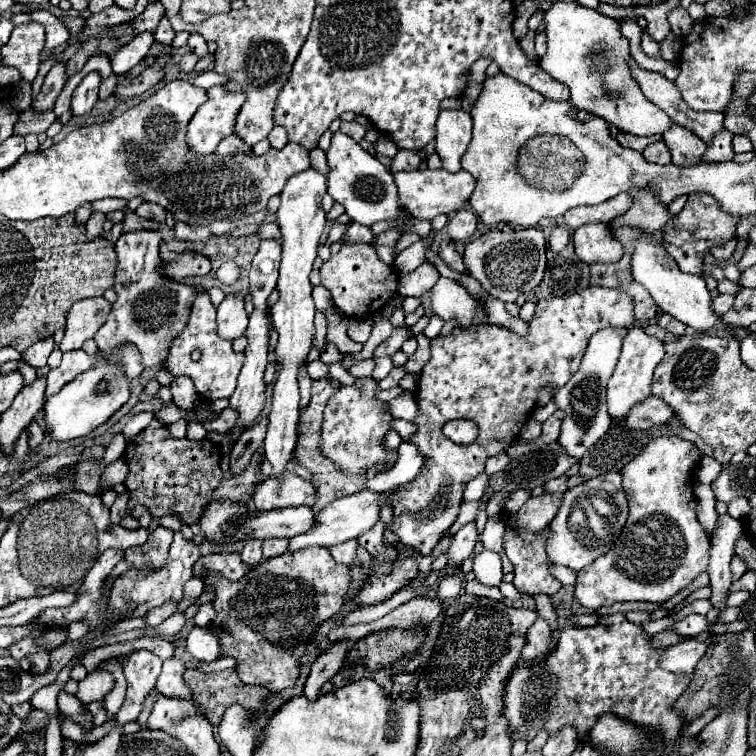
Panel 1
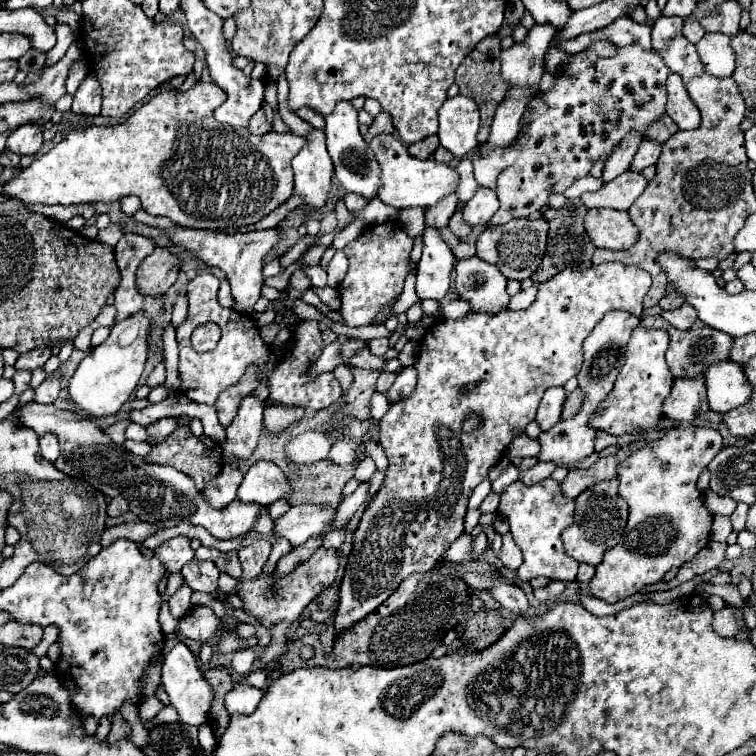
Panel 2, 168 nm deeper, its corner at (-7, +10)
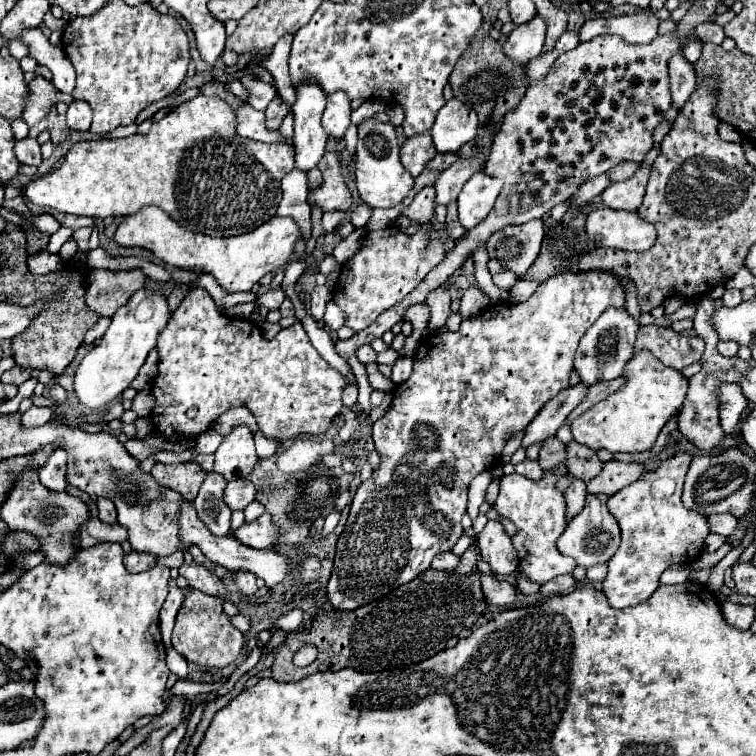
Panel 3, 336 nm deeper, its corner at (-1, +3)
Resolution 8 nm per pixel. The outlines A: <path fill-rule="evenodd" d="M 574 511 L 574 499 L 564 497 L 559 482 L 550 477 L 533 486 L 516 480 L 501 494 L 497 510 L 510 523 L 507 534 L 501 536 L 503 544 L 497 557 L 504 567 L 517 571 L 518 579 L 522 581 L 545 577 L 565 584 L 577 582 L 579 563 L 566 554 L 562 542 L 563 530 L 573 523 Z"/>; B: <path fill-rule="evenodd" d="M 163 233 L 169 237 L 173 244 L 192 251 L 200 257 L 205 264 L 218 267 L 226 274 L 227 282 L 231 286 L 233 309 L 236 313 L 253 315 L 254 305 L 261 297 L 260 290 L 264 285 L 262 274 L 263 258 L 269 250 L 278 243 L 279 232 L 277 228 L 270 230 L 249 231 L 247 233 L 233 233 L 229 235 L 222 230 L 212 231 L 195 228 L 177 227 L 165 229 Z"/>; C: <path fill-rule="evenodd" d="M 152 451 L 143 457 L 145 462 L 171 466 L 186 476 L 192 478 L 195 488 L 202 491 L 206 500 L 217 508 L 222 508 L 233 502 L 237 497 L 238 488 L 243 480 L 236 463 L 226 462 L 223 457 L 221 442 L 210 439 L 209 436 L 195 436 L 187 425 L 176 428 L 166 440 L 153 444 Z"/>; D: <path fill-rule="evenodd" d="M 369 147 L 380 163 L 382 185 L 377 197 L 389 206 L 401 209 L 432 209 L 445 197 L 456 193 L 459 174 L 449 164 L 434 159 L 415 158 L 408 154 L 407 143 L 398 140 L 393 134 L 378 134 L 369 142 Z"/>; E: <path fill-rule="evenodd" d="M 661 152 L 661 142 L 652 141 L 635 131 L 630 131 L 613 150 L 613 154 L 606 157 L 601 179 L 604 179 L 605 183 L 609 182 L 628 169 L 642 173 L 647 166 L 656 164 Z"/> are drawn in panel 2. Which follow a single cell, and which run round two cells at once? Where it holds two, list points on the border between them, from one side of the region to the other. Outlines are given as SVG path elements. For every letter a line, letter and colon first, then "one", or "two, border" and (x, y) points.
A: two, border (510, 531), (513, 542), (522, 555), (522, 560), (517, 570)
B: one
C: two, border (226, 462), (215, 477), (202, 491)
D: one
E: two, border (644, 138), (635, 151), (629, 169)

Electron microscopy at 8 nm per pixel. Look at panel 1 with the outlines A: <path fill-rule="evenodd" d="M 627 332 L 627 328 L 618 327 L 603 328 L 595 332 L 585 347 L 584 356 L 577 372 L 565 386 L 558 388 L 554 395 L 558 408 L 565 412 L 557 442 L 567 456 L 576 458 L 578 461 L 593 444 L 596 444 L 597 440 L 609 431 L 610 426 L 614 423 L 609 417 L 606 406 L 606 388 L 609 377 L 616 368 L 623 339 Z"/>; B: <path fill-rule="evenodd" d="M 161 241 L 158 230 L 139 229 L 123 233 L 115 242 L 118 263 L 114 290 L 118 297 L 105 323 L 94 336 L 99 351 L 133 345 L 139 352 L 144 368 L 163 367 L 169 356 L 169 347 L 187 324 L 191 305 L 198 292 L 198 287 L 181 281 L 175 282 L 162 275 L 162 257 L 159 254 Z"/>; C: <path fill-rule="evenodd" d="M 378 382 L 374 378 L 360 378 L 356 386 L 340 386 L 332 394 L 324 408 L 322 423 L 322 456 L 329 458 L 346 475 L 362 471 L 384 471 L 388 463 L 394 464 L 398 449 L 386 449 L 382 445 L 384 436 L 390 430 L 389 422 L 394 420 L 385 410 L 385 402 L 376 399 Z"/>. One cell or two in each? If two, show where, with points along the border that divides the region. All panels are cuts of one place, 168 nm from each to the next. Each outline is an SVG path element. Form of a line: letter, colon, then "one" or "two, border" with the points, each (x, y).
A: one
B: one
C: one

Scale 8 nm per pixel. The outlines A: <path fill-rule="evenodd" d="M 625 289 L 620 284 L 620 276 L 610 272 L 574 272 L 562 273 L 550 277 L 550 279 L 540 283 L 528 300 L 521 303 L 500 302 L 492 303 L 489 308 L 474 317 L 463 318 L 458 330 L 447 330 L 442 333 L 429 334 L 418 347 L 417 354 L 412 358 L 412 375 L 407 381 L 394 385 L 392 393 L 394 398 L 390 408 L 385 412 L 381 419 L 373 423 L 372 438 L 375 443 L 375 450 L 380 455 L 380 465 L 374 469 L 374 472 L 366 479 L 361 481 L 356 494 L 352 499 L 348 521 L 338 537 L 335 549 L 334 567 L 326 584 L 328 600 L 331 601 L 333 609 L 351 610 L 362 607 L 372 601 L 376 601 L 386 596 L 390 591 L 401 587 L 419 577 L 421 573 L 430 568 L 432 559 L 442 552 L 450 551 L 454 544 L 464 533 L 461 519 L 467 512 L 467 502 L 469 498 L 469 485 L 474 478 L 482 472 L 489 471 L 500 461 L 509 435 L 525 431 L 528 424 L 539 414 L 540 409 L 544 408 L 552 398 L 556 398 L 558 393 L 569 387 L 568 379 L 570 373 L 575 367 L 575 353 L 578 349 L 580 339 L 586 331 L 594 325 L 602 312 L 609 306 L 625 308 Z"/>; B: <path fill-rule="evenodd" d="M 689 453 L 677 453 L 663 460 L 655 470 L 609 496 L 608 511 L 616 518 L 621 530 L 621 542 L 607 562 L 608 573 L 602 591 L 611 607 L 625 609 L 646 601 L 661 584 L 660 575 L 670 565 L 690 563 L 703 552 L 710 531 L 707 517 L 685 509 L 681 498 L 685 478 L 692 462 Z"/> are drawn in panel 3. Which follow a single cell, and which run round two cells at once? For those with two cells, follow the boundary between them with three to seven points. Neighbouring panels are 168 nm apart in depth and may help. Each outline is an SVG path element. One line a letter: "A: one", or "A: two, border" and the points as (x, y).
A: one
B: one

